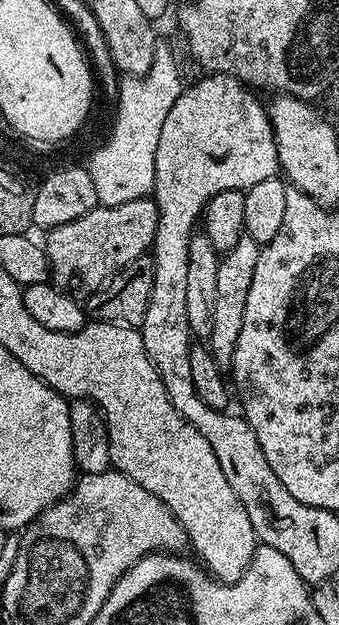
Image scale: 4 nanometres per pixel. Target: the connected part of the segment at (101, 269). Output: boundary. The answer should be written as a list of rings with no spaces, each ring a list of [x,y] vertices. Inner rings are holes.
[[[149,196],[127,200],[127,204],[99,204],[87,212],[87,216],[79,216],[79,220],[71,220],[71,224],[59,224],[43,238],[53,285],[74,288],[81,282],[85,292],[101,289],[119,271],[127,268],[127,264],[150,253],[157,228],[159,212],[156,202]]]

